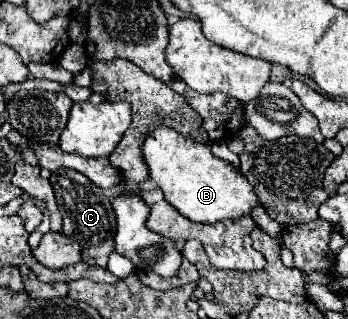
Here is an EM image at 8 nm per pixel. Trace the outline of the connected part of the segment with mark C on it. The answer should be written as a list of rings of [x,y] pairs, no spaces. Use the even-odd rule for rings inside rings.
[[[61,168],[51,174],[49,178],[55,198],[59,204],[59,210],[63,214],[63,234],[67,238],[75,238],[81,242],[81,260],[85,264],[95,264],[95,266],[107,266],[109,254],[115,250],[115,212],[111,206],[109,196],[95,186],[91,180],[87,180],[83,174],[73,172],[69,168]]]

